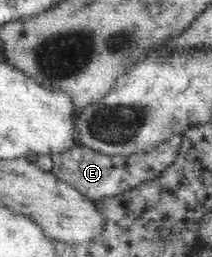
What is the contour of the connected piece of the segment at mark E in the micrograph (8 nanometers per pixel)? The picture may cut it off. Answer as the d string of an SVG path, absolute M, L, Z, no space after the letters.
M177 142L157 145L149 152L139 152L128 156L107 155L97 150L91 150L87 146L76 145L69 151L53 153L52 172L61 180L67 182L73 188L77 188L81 194L89 200L98 201L107 196L114 196L142 184L144 181L153 181L177 156L179 146Z

